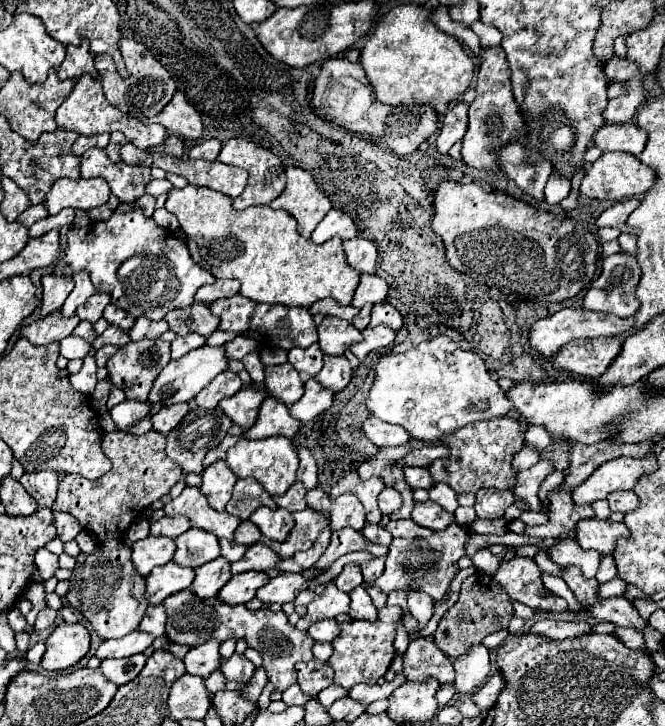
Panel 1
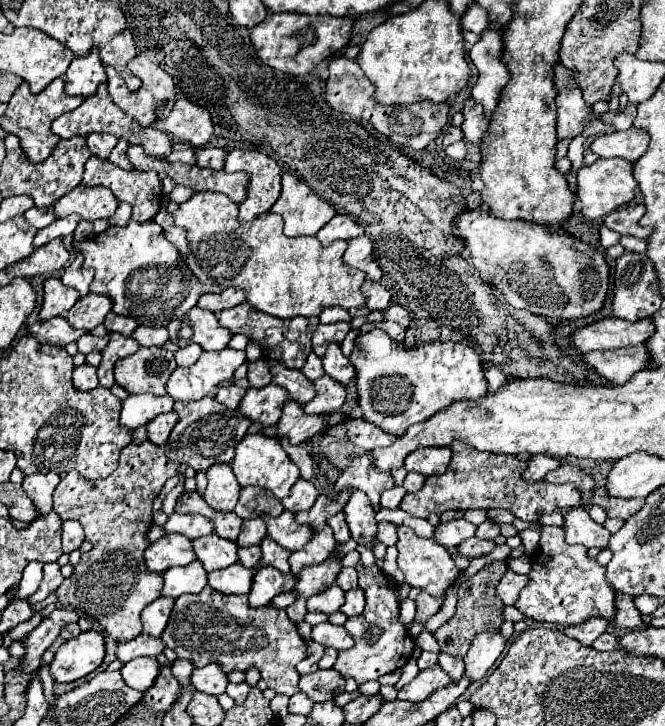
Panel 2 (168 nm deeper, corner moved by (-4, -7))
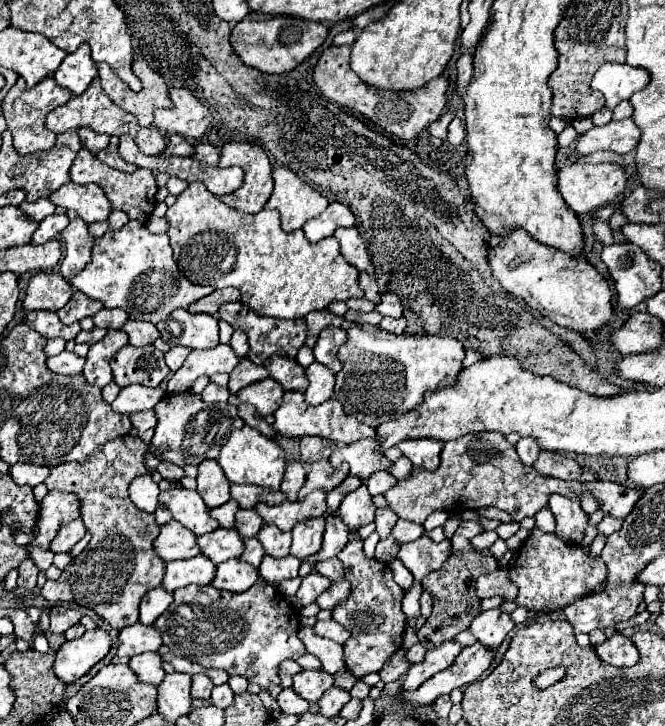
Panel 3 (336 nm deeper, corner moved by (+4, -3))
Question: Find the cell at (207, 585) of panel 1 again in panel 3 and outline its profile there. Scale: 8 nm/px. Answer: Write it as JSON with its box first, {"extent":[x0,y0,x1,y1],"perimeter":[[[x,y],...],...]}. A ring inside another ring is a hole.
{"extent":[213,559,257,593],"perimeter":[[[229,559],[217,567],[217,575],[213,579],[213,587],[231,591],[231,593],[243,593],[257,581],[257,569],[241,559]]]}

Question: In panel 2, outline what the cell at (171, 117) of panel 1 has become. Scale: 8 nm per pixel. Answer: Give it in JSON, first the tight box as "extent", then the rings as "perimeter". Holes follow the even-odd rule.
{"extent":[151,99,213,147],"perimeter":[[[179,99],[173,113],[165,121],[157,121],[151,127],[165,131],[172,141],[187,142],[193,147],[203,147],[213,135],[209,111],[191,103],[189,99]]]}

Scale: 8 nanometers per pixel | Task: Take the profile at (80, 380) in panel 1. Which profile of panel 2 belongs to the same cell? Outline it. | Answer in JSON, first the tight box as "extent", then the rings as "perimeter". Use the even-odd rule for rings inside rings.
{"extent":[73,365,99,391],"perimeter":[[[81,365],[81,367],[75,367],[73,371],[73,385],[81,391],[91,391],[99,385],[97,381],[97,369],[91,367],[91,365]]]}

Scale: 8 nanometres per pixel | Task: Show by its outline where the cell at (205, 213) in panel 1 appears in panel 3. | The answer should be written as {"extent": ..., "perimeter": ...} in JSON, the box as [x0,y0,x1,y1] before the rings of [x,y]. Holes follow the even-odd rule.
{"extent":[165,183,363,319],"perimeter":[[[191,183],[181,195],[177,195],[177,201],[167,209],[165,217],[169,221],[167,235],[173,249],[173,259],[177,261],[181,273],[197,285],[211,285],[213,289],[239,289],[241,303],[249,305],[259,315],[275,319],[299,319],[315,309],[327,309],[327,305],[333,301],[363,297],[357,283],[359,271],[341,257],[339,241],[335,237],[327,237],[311,243],[301,229],[285,233],[283,229],[279,229],[277,211],[263,209],[255,215],[239,213],[237,209],[221,203],[221,199],[209,193],[205,185]]]}

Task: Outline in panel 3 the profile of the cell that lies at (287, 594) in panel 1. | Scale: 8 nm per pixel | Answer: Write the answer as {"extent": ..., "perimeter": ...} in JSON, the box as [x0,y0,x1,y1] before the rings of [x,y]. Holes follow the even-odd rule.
{"extent":[307,513,349,563],"perimeter":[[[329,513],[325,517],[327,527],[325,527],[325,537],[323,537],[323,547],[319,553],[311,555],[307,561],[317,563],[317,561],[325,561],[335,557],[347,543],[347,535],[349,535],[349,527],[341,521],[339,513]]]}

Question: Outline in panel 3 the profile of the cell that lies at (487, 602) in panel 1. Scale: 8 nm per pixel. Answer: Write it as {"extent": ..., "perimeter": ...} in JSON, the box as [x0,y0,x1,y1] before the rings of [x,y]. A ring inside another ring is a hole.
{"extent":[417,549,497,649],"perimeter":[[[451,549],[449,561],[445,561],[445,565],[437,569],[437,573],[429,573],[429,577],[425,577],[423,587],[433,597],[433,613],[427,619],[427,623],[417,631],[419,643],[425,645],[425,649],[439,647],[443,641],[453,639],[459,631],[471,625],[473,617],[481,613],[481,605],[479,605],[481,599],[475,595],[475,581],[479,575],[493,573],[495,569],[497,569],[497,561],[493,557],[485,557],[477,551]]]}

